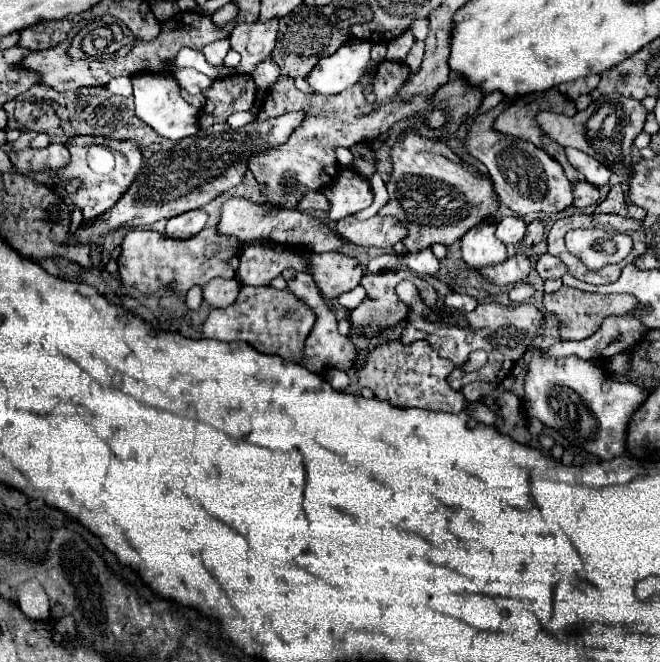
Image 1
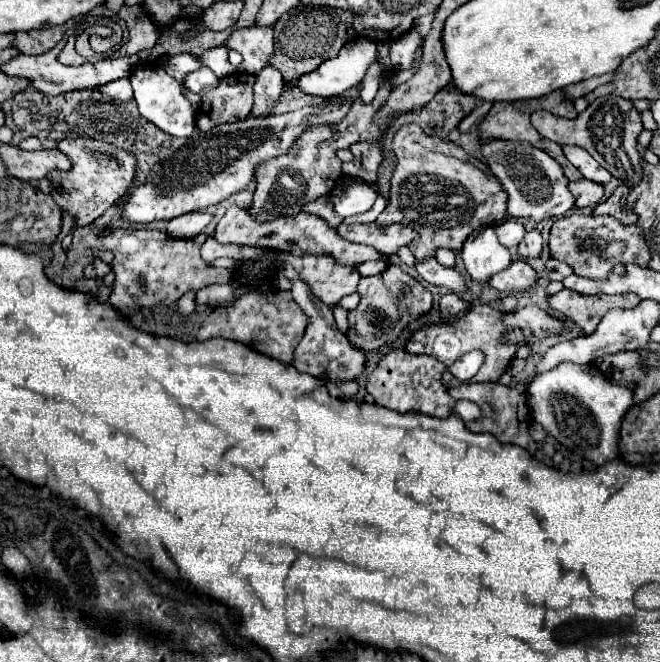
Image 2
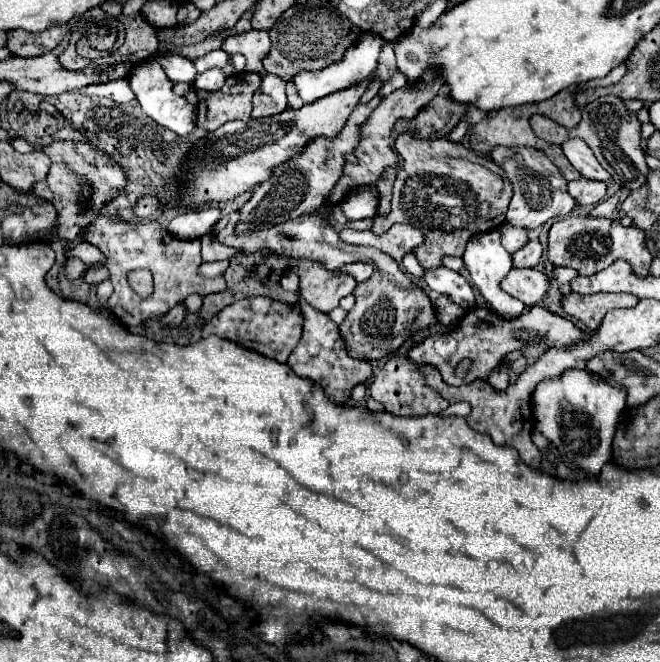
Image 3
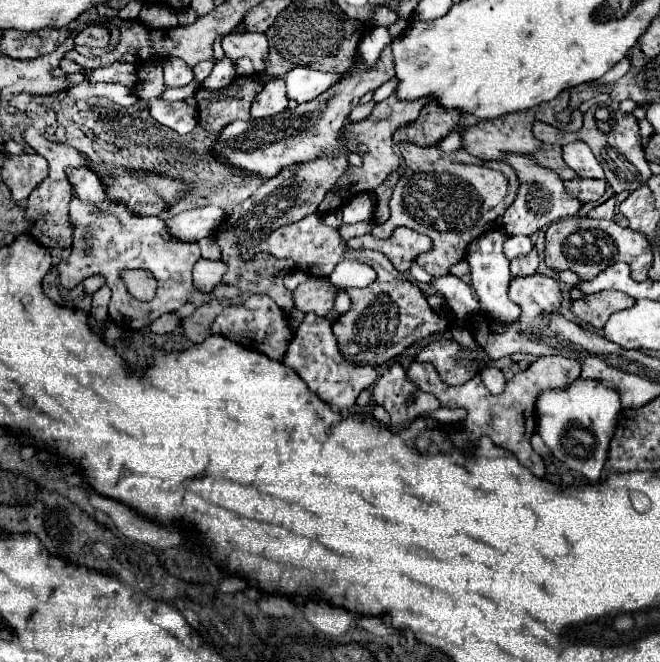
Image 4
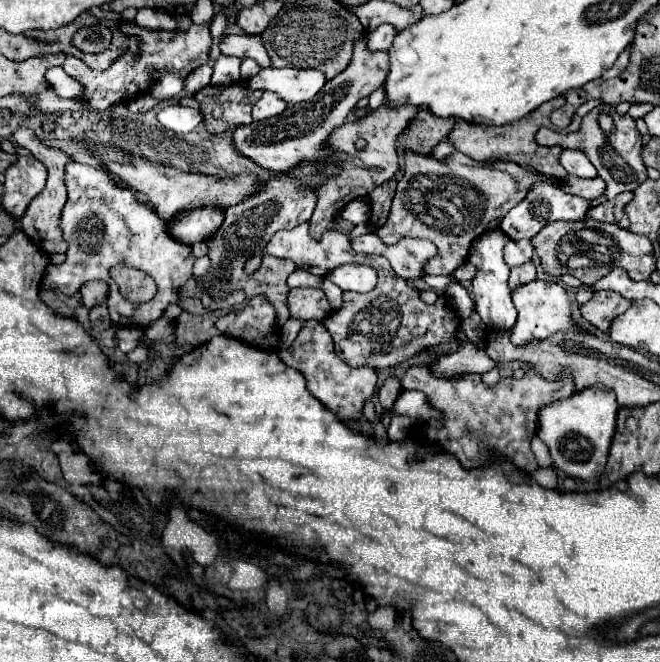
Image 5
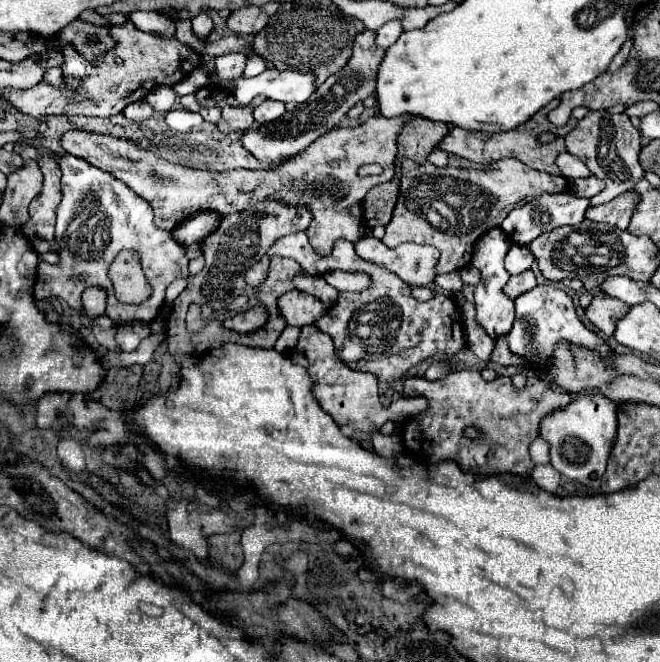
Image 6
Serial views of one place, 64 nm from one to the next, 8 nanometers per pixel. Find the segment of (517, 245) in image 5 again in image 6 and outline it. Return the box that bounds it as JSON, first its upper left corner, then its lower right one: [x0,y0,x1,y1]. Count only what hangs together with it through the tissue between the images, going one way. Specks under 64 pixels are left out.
[506,246,534,276]

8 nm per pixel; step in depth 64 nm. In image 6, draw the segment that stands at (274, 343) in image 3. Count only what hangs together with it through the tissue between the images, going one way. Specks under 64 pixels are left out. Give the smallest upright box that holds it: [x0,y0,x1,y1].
[224,306,268,334]

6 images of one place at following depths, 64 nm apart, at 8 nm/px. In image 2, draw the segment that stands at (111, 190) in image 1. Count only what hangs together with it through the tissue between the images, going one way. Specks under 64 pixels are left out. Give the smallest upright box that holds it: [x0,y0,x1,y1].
[38,140,136,228]

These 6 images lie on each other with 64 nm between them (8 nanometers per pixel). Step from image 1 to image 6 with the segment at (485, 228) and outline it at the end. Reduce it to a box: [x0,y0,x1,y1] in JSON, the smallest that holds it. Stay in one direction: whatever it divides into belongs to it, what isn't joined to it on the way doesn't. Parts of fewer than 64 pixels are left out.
[472,228,514,338]

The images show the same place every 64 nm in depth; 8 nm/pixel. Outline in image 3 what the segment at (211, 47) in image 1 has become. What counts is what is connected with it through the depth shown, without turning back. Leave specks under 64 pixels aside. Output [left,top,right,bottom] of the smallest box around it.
[194,50,236,74]

